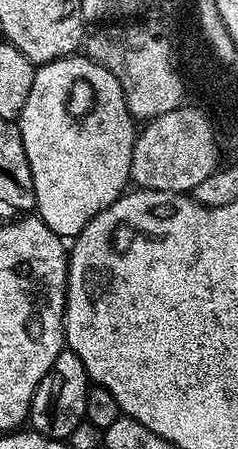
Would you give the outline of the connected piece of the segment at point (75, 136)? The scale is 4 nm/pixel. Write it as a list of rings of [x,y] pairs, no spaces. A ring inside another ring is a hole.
[[[87,55],[67,56],[37,67],[34,86],[30,86],[26,106],[22,106],[18,127],[22,134],[22,146],[26,146],[30,174],[34,178],[35,215],[61,238],[77,236],[129,187],[138,124],[126,106],[118,78],[114,78],[114,74],[110,74],[110,70],[101,64],[89,60]]]

